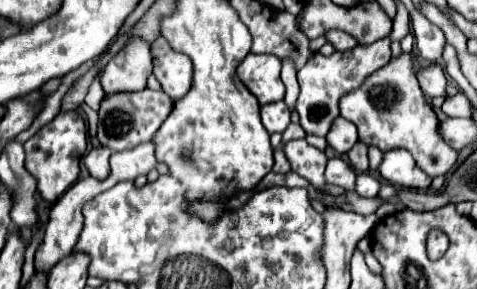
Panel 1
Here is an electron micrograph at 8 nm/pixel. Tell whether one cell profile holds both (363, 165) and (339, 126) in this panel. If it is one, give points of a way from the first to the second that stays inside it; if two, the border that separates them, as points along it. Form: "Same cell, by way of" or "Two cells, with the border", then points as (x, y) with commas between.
Two cells, with the border (344, 156), (351, 150), (351, 148), (354, 147), (354, 144), (356, 144), (356, 142), (358, 141)

